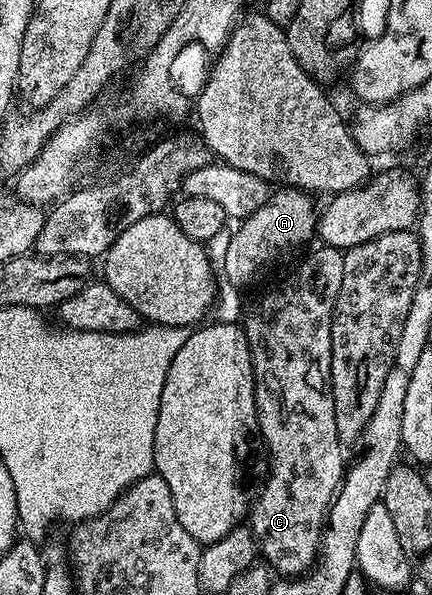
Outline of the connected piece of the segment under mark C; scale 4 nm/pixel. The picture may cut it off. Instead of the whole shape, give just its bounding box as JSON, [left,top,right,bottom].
[243,247,347,579]

